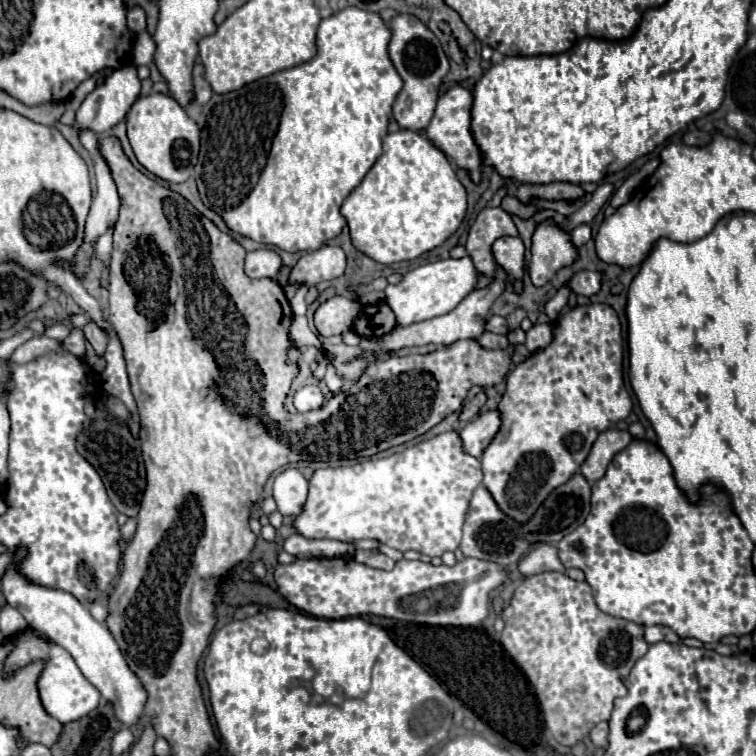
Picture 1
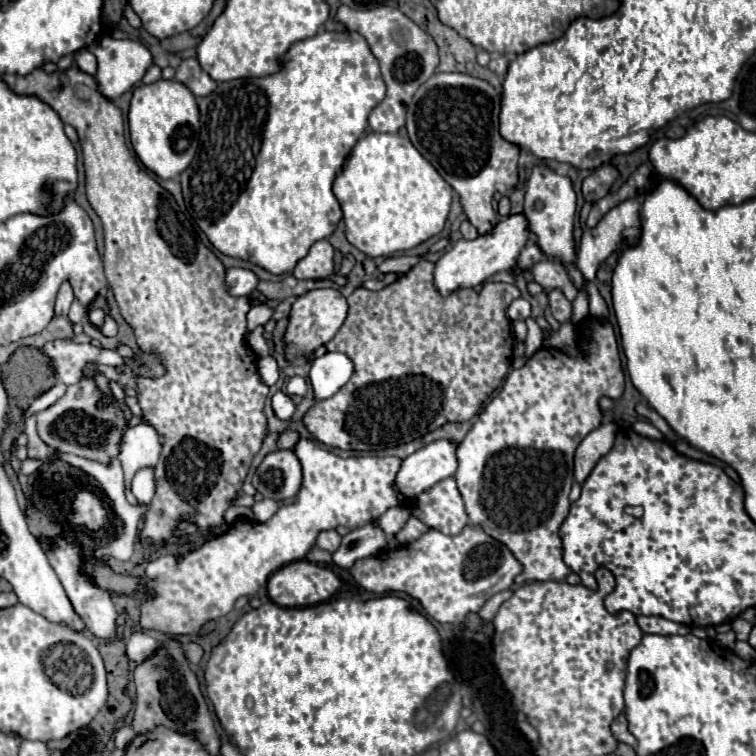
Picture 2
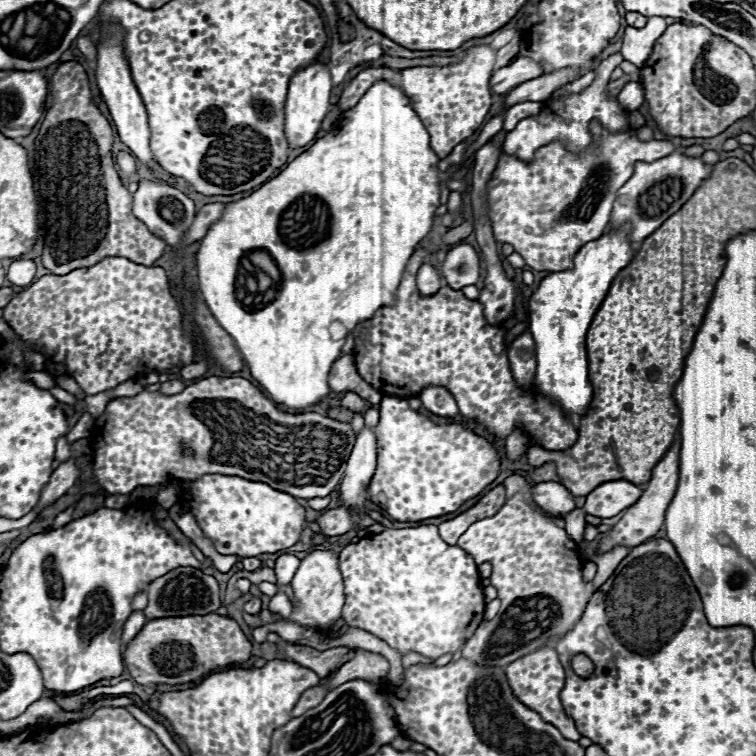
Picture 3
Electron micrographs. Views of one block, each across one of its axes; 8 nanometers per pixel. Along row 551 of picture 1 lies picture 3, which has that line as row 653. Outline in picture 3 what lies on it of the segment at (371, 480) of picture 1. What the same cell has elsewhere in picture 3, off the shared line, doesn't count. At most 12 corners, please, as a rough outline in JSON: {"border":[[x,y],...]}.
{"border":[[434,524],[340,552],[344,622],[402,656],[482,622],[478,566]]}

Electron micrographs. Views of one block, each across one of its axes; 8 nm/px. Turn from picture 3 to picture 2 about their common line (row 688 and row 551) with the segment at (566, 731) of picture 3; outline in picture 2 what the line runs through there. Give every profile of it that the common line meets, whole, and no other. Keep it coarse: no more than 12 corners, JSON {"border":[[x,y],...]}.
{"border":[[612,326],[540,348],[456,448],[468,520],[564,580],[574,450],[624,374]]}

